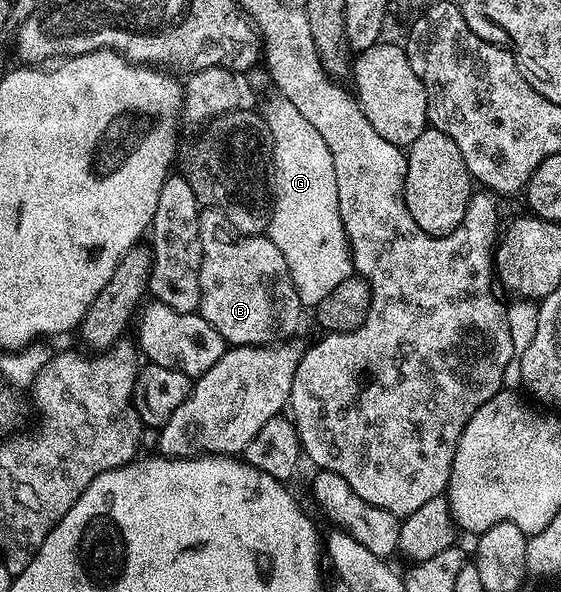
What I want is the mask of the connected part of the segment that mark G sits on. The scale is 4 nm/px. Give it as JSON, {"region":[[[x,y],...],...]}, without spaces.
{"region":[[[271,93],[264,99],[264,108],[262,114],[264,122],[268,125],[268,131],[272,135],[272,161],[270,164],[270,187],[274,192],[272,199],[272,217],[268,221],[267,236],[274,241],[274,245],[278,245],[278,249],[282,249],[282,257],[286,257],[286,265],[290,269],[290,277],[294,281],[294,289],[298,293],[301,304],[315,305],[318,301],[322,301],[322,297],[326,297],[326,293],[330,293],[330,289],[334,289],[334,285],[346,281],[346,277],[353,274],[352,252],[348,245],[348,236],[344,233],[342,225],[342,217],[338,213],[338,189],[334,181],[334,161],[330,157],[330,149],[326,149],[326,141],[322,141],[322,137],[318,134],[318,129],[314,129],[314,125],[310,125],[310,121],[306,121],[306,117],[302,117],[302,113],[298,113],[298,109],[294,105],[290,105],[290,101],[286,101],[286,97],[282,97],[279,93]]]}

